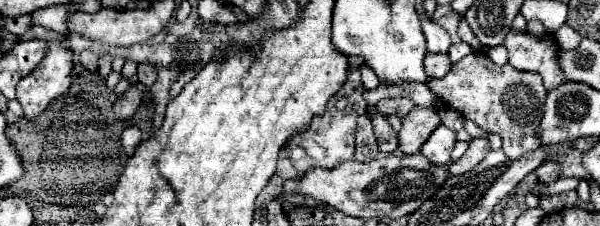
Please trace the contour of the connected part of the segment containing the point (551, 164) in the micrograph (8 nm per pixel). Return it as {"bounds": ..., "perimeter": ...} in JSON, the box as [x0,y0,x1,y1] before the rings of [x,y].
{"bounds":[536,161,560,183],"perimeter":[[[546,161],[540,169],[536,169],[536,175],[538,175],[538,183],[552,183],[558,179],[560,175],[560,165],[556,161]]]}

